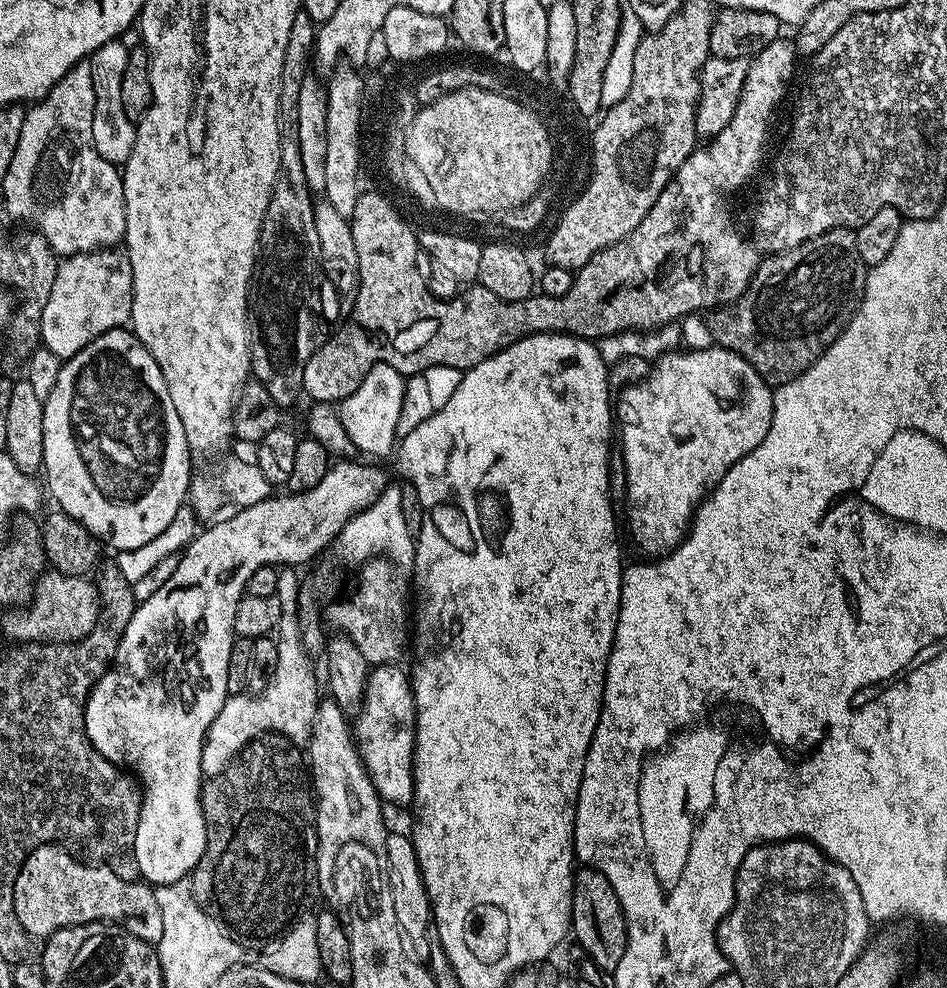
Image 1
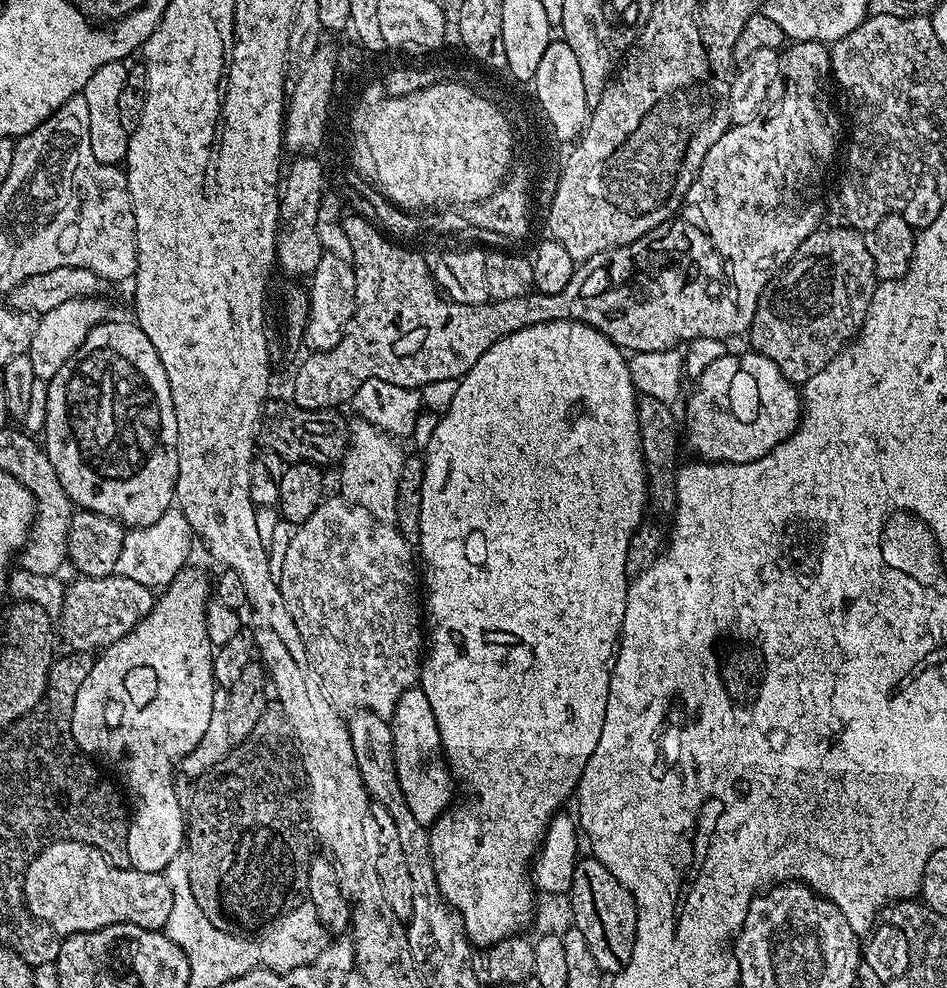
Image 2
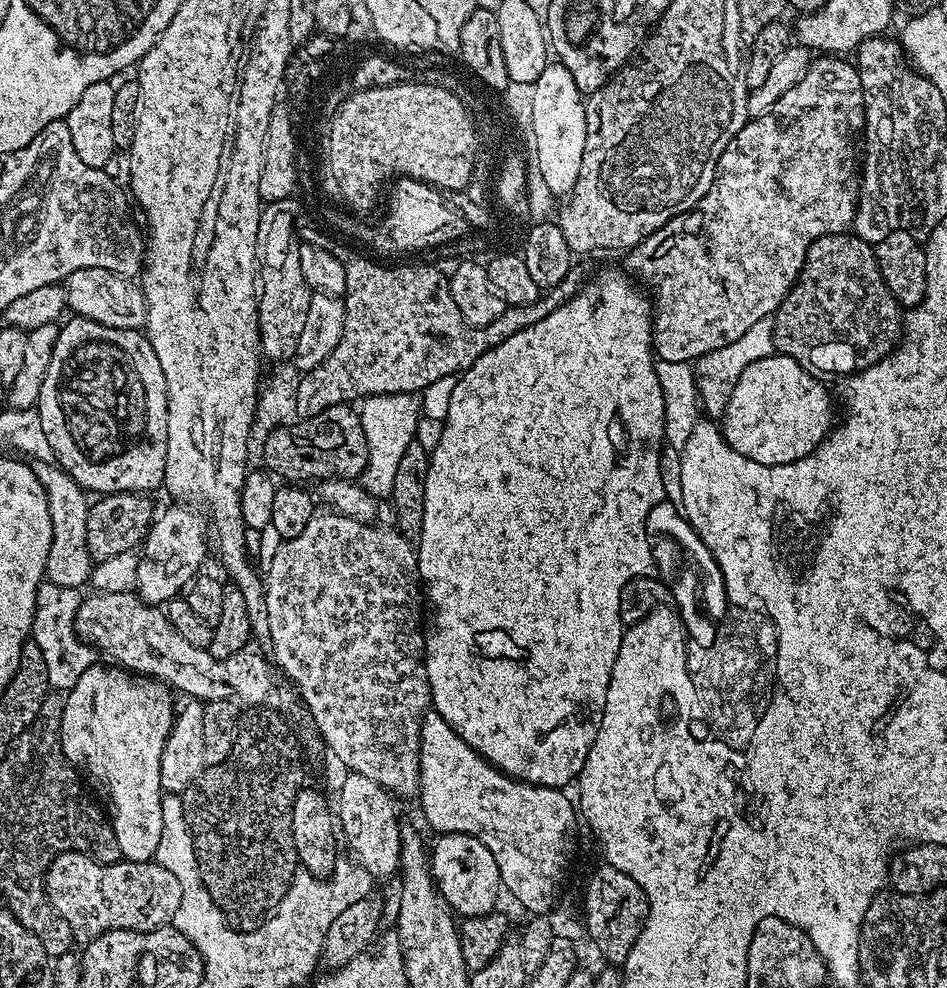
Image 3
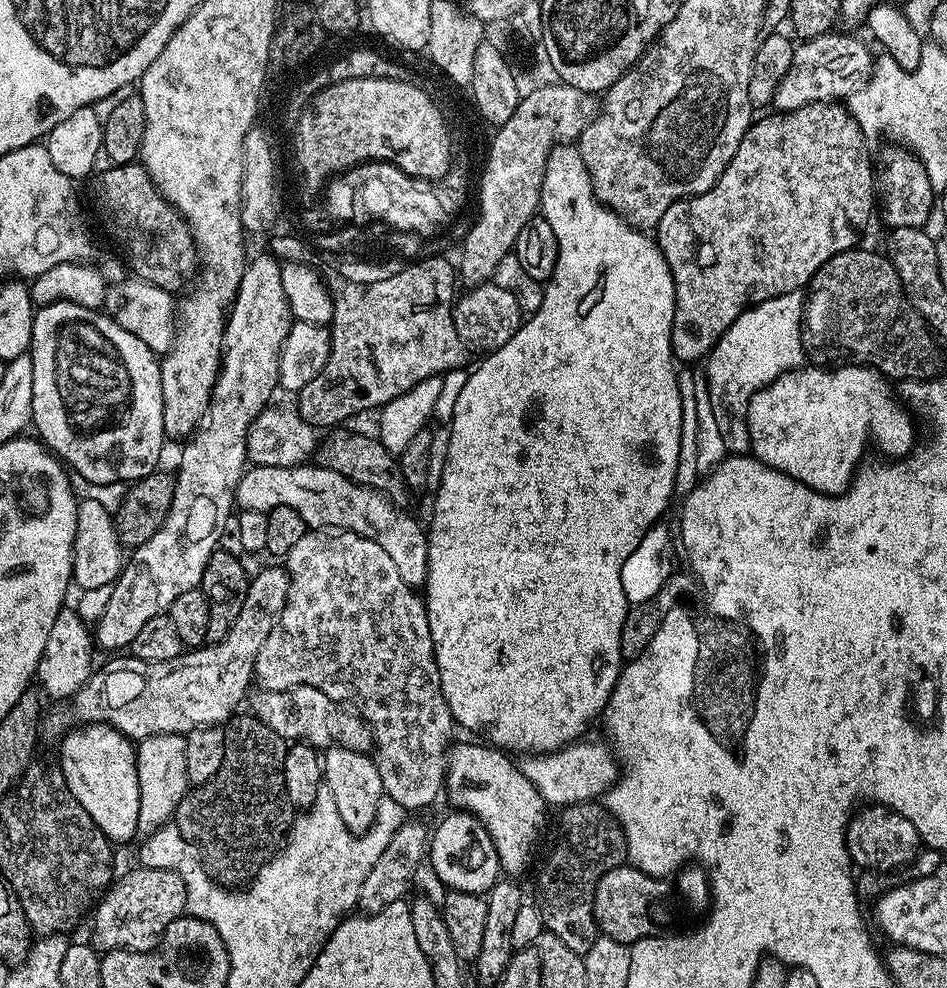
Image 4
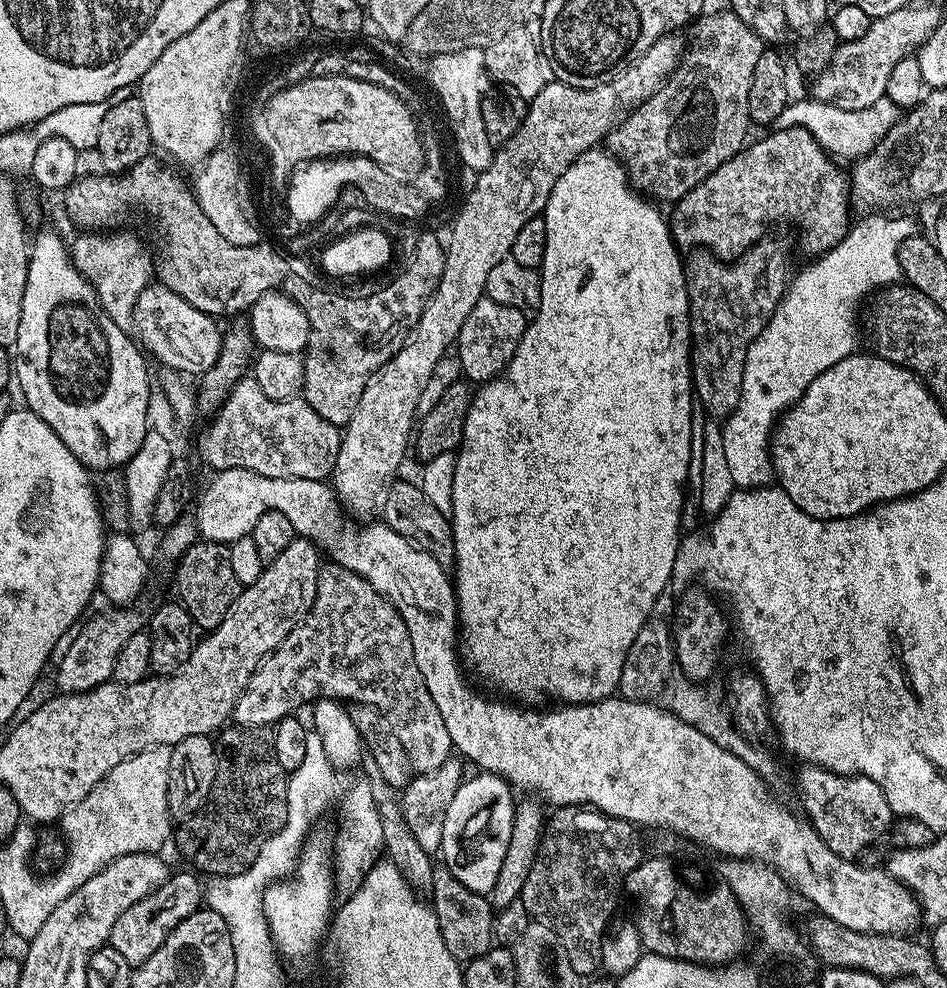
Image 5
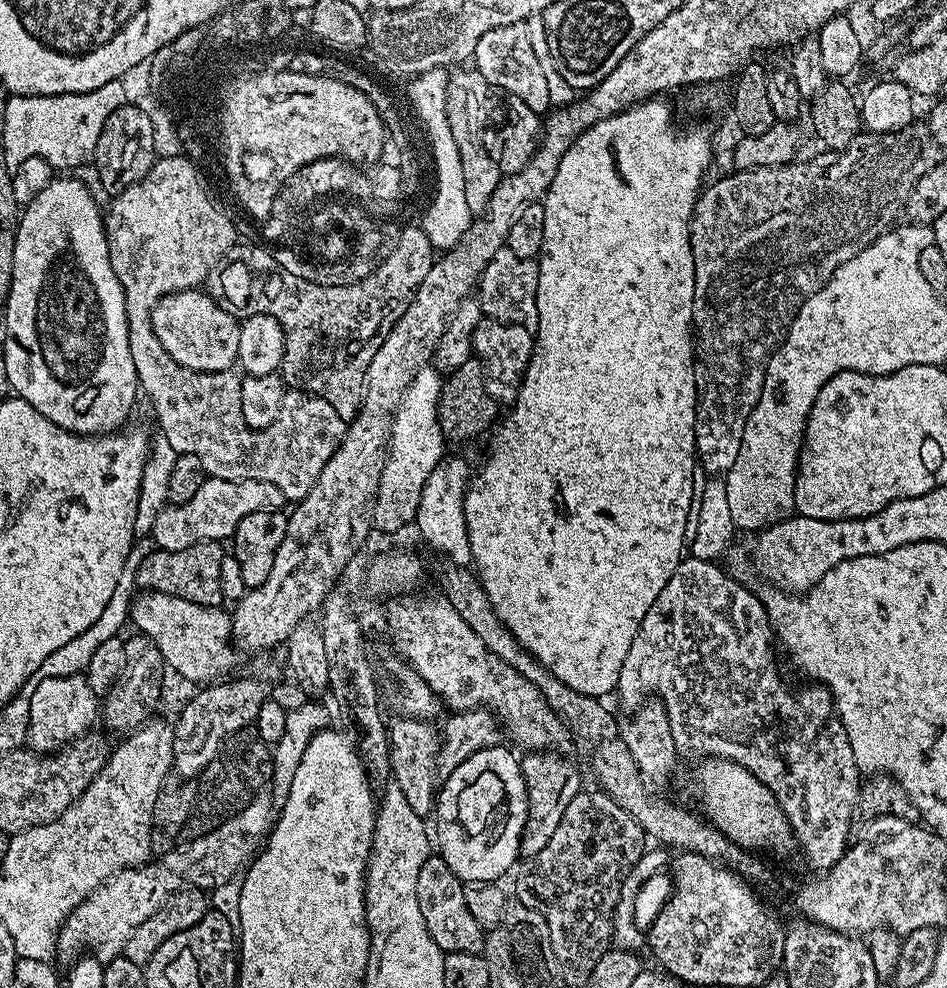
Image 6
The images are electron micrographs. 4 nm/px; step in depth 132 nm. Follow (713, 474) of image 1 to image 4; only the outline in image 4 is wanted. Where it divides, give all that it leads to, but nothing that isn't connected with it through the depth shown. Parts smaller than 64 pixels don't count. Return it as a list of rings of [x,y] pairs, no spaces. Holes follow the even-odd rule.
[[[859,364],[820,367],[824,368],[796,368],[754,394],[748,407],[748,442],[751,455],[759,463],[802,482],[815,492],[841,496],[865,459],[864,451],[872,432],[876,435],[877,446],[888,455],[885,457],[903,458],[917,443],[916,428],[912,425],[913,413],[898,399],[888,377],[875,368]]]

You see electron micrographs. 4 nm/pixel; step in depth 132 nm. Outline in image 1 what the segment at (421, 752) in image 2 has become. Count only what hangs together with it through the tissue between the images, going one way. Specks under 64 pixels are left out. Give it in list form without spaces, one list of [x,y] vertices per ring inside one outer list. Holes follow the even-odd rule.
[[[395,663],[381,664],[369,671],[364,699],[354,716],[357,720],[354,739],[360,760],[381,801],[385,805],[407,809],[414,798],[412,759],[416,745],[416,699],[409,673],[396,667],[400,666]]]

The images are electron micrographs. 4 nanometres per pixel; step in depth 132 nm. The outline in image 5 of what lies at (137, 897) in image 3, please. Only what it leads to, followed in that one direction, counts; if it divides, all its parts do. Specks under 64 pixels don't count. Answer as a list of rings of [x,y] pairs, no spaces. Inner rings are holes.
[[[195,871],[180,872],[169,875],[162,886],[158,886],[150,895],[142,898],[140,902],[134,902],[126,914],[122,914],[116,922],[110,937],[110,947],[118,950],[122,958],[130,965],[141,964],[166,942],[166,938],[190,914],[194,914],[202,907],[202,880]],[[200,880],[201,884],[200,884]]]

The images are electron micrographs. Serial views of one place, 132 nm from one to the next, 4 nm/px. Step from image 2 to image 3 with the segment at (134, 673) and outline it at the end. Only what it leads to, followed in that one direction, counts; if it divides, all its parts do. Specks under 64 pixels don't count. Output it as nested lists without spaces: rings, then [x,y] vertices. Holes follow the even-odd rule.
[[[97,662],[92,668],[86,670],[78,678],[77,684],[73,688],[69,688],[64,696],[64,713],[62,714],[62,730],[60,731],[62,750],[73,768],[83,773],[85,777],[88,775],[90,779],[97,780],[108,791],[108,800],[112,803],[112,812],[110,808],[110,823],[114,830],[114,838],[118,838],[118,850],[120,851],[121,857],[130,862],[149,862],[155,857],[156,851],[158,850],[158,841],[162,839],[162,802],[160,801],[162,789],[160,787],[160,771],[162,770],[162,750],[166,746],[166,738],[172,732],[172,725],[174,723],[174,708],[172,712],[173,693],[170,691],[169,685],[163,682],[157,682],[152,678],[134,678],[133,673],[119,666],[103,668],[102,664]]]

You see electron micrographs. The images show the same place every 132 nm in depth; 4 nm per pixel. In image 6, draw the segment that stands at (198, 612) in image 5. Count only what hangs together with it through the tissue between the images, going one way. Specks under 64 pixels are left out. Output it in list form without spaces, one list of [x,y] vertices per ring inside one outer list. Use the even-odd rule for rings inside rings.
[[[203,540],[194,546],[186,546],[186,550],[152,553],[140,564],[136,572],[136,580],[145,589],[154,592],[174,594],[178,598],[186,598],[186,602],[198,602],[207,608],[215,608],[225,603],[222,594],[222,558],[226,548],[221,541]]]

